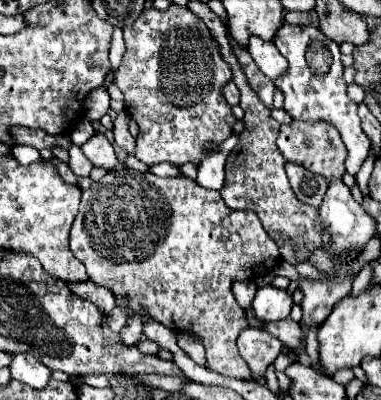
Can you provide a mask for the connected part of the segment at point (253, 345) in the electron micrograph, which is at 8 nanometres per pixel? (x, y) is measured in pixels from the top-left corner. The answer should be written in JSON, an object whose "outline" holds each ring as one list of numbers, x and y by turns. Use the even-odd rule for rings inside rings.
{"outline":[[245,328,237,340,239,352,255,376,265,376,267,366,275,362,281,352,281,342,261,328]]}

